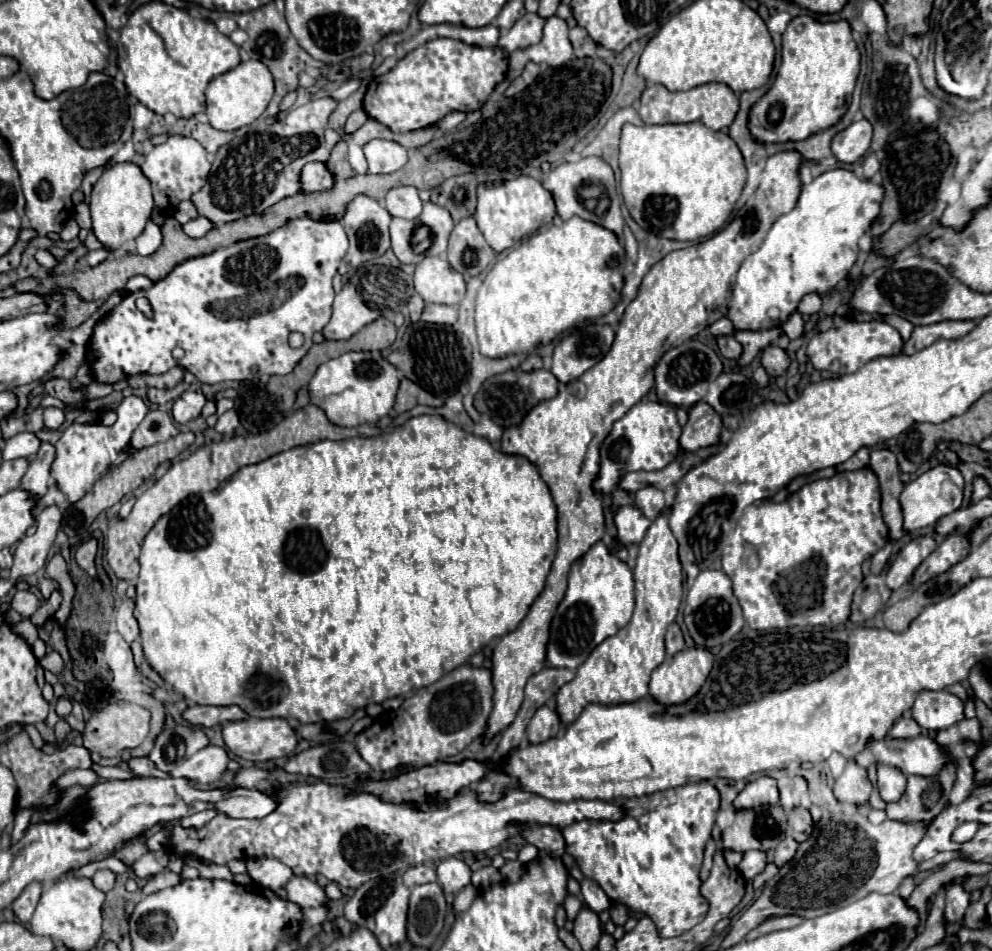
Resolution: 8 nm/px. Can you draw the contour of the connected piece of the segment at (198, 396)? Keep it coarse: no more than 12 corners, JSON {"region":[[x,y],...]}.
{"region":[[183,392],[173,404],[173,420],[187,424],[201,414],[205,396]]}

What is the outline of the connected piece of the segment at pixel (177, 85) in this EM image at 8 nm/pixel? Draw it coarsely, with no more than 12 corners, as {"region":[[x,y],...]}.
{"region":[[147,2],[121,28],[129,92],[155,114],[205,112],[241,62],[202,15]]}

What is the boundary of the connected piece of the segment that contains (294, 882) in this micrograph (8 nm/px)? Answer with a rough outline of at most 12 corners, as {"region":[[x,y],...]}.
{"region":[[293,876],[289,900],[301,908],[323,906],[325,890],[305,876]]}

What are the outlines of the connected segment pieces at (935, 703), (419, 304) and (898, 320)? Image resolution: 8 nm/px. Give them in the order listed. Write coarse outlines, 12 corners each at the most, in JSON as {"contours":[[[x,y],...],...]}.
{"contours":[[[921,690],[911,708],[927,730],[963,720],[963,702],[947,690]],[[417,294],[409,300],[411,322],[419,320],[423,302]],[[883,316],[887,324],[899,330],[903,340],[911,336],[913,324],[901,316]]]}

